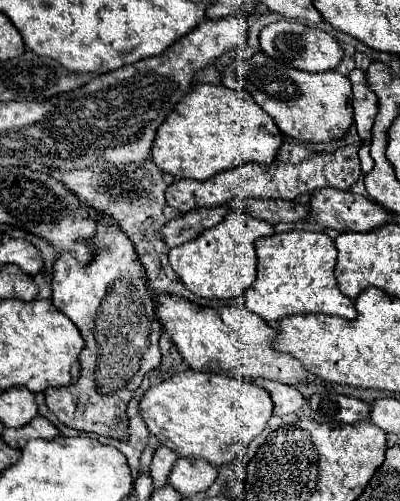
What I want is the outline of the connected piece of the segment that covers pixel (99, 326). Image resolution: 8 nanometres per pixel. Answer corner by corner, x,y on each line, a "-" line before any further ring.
92,209
96,219
96,235
86,241
92,249
92,259
88,265
82,265
70,253
62,253
54,261
54,277
52,277
52,303
60,309
72,323
80,329
86,345
80,353
80,379
74,385
64,389
54,387
46,389
46,405
48,409
68,427
98,433
114,439
128,437
128,419
126,405
132,399
132,391
136,391
144,379
144,375
160,365
160,335
162,325
156,315
156,303
150,295
150,281
146,279
146,271
142,271
142,263
138,263
138,253
134,251
134,243
126,239
124,231
110,219
110,215
102,215
102,211

